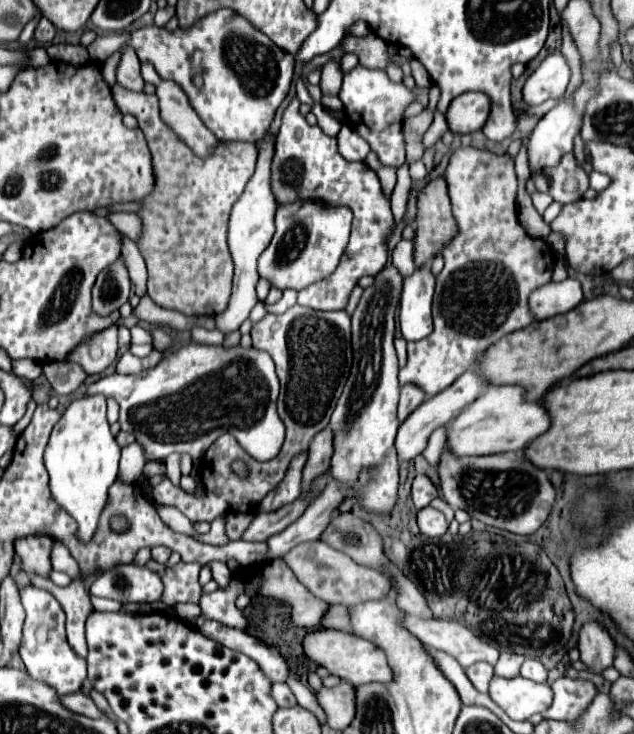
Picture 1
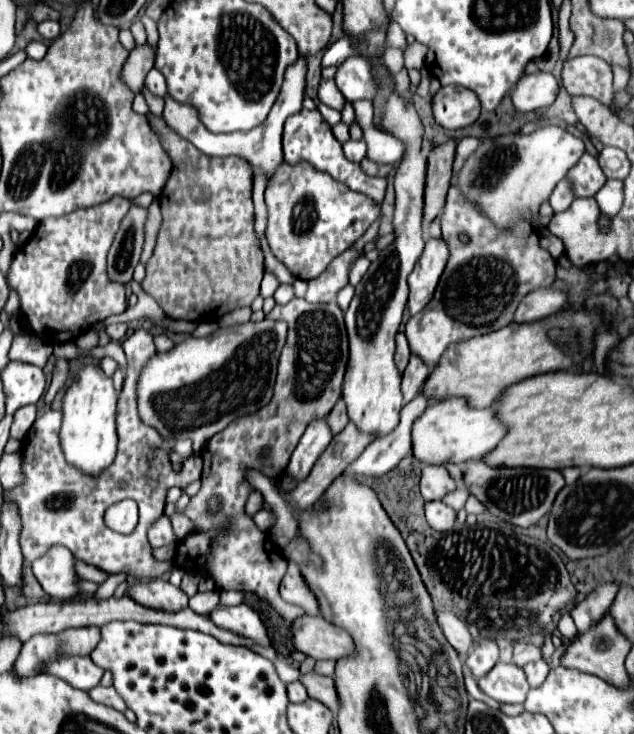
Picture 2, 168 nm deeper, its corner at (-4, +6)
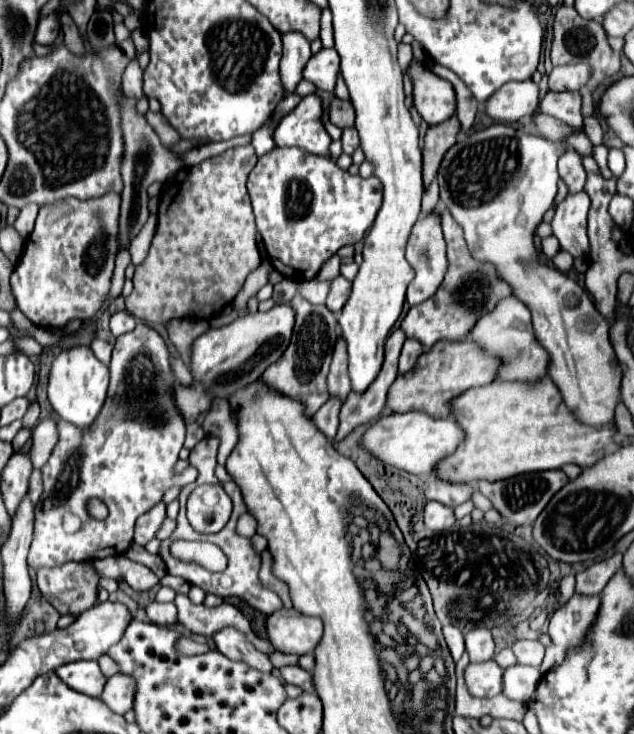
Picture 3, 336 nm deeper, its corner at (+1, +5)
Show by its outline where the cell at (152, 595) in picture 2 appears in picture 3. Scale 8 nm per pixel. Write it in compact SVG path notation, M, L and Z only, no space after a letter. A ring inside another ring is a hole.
M151 600L145 606L145 612L147 612L147 618L153 624L159 624L159 626L173 626L173 624L177 624L175 602L157 602L157 600Z

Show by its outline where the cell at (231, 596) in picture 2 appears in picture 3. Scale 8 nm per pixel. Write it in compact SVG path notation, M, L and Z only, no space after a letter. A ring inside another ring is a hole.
M177 594L175 606L179 610L179 622L193 634L213 636L215 630L221 630L223 626L239 626L239 630L247 630L247 634L251 634L251 642L255 642L259 650L263 650L266 654L276 651L268 640L257 638L251 632L245 616L237 610L237 607L227 602L217 607L207 607L203 604L193 604L187 594Z

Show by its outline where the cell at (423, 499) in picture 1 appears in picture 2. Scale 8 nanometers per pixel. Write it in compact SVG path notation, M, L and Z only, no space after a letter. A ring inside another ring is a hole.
M424 465L422 469L422 481L420 481L420 491L426 501L434 499L444 499L444 495L452 493L456 489L454 479L446 471L446 467L440 465Z

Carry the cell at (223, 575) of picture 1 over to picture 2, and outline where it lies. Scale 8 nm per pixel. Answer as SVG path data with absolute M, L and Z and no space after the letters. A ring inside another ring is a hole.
M252 491L250 497L248 497L248 503L246 503L246 513L254 515L256 511L262 511L264 509L264 499L262 499L262 493L260 491Z

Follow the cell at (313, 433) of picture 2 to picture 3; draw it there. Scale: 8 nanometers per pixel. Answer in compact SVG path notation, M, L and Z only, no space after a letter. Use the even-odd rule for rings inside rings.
M329 398L327 404L323 404L313 416L313 424L327 436L327 438L335 438L337 434L337 426L339 426L339 402L335 402L335 398Z

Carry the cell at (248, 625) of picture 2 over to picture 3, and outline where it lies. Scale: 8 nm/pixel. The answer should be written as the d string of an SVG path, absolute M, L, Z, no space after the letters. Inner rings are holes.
M225 626L225 628L217 630L215 636L213 636L213 642L219 648L219 652L223 652L227 658L245 660L247 664L251 664L251 666L255 666L257 670L263 670L263 672L271 672L273 670L273 664L271 664L269 656L259 652L249 642L247 634L243 634L235 626Z

